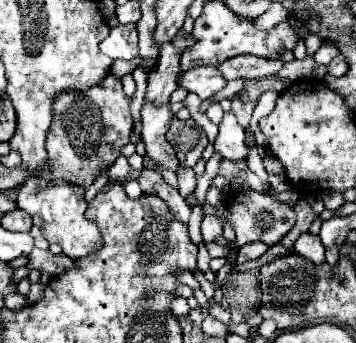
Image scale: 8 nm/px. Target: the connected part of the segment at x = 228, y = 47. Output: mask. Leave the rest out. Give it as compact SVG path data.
M199 16L193 28L195 44L189 46L181 56L181 70L189 70L203 64L217 64L239 54L255 54L265 60L279 60L281 52L291 52L299 40L289 22L281 22L271 30L257 30L253 18L241 16Z

